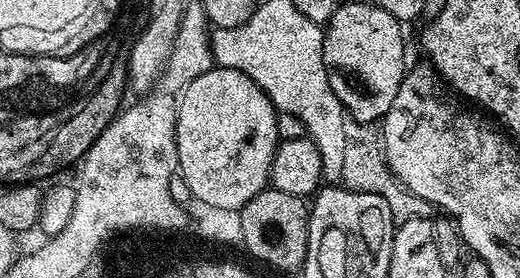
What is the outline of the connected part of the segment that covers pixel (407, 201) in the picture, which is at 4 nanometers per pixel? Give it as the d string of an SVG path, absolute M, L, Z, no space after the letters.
M346 118L346 157L342 164L342 183L352 191L358 193L374 193L382 197L390 205L392 218L396 221L406 219L427 219L433 214L431 203L422 197L410 193L396 180L384 160L384 149L379 134L372 132L373 128L366 123L359 123L357 119Z

